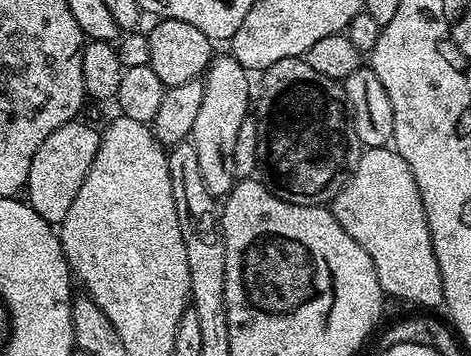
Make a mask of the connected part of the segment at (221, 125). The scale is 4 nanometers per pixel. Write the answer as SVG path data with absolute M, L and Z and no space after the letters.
M232 55L214 56L209 68L203 74L203 103L199 107L199 115L195 115L195 127L191 134L191 142L195 154L199 157L199 168L207 191L216 199L228 194L235 184L233 171L233 152L235 139L239 139L239 127L251 113L251 97L249 101L249 81L247 71Z

